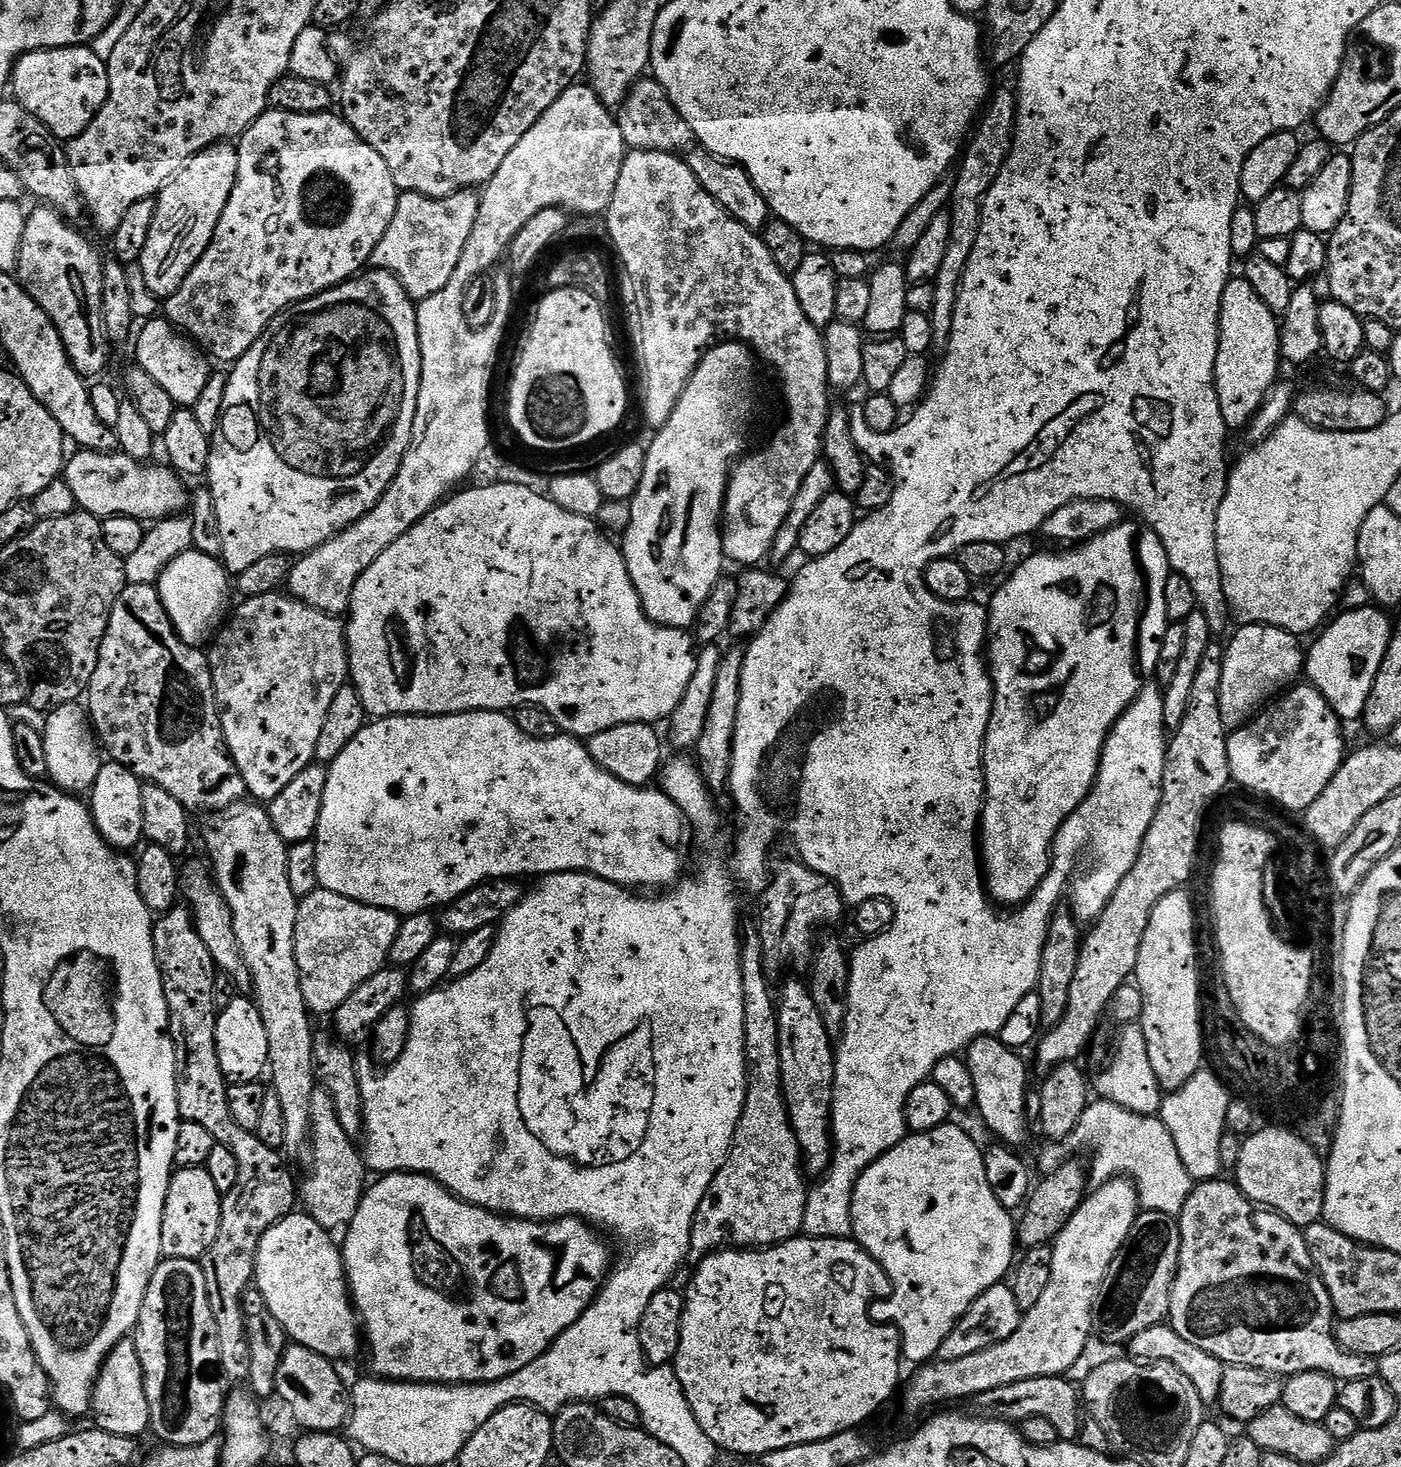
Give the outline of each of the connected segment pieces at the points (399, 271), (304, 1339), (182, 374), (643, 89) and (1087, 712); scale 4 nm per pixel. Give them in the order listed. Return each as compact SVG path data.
M475 191L455 192L446 198L430 198L417 192L403 193L396 201L394 218L390 226L386 226L386 234L382 234L382 242L374 250L370 264L373 269L388 272L396 276L400 284L413 301L419 302L430 298L430 294L438 294L458 267L458 258L462 258L462 249L470 238L470 230L474 230L474 222L478 222L478 206L480 197Z
M297 1210L282 1218L278 1226L266 1230L262 1246L258 1246L255 1287L260 1289L260 1300L274 1318L284 1327L292 1344L300 1344L325 1356L330 1361L340 1362L343 1356L352 1356L362 1348L362 1321L352 1303L348 1286L348 1274L344 1270L344 1258L339 1243L332 1241L333 1233L312 1216Z
M153 318L143 325L144 328L135 337L135 363L146 374L151 374L154 382L170 394L172 401L178 406L194 406L198 398L202 398L202 389L214 371L209 357L189 337L185 336L175 324L167 318Z
M654 78L639 80L618 109L618 123L622 130L625 149L634 152L671 152L684 154L693 147L694 137L686 118L678 114L670 94Z
M1121 522L1118 526L1114 526L1110 530L1106 530L1102 534L1092 536L1084 543L1069 547L1067 550L1056 550L1060 552L1040 552L1037 556L1032 556L1029 560L1024 560L1016 569L1011 569L1012 577L1005 582L1004 588L1000 588L992 596L992 612L987 613L989 637L986 645L986 659L990 665L990 675L992 678L992 713L990 714L990 722L988 723L988 733L984 739L984 811L980 817L978 825L978 836L982 841L982 875L986 881L986 891L993 901L1000 906L1019 906L1027 902L1034 890L1038 890L1038 886L1045 878L1048 877L1048 870L1052 866L1052 844L1056 841L1058 830L1066 822L1066 818L1070 818L1070 814L1074 814L1074 810L1078 810L1078 806L1090 794L1090 790L1096 781L1096 775L1100 772L1100 759L1102 758L1102 750L1104 743L1111 732L1113 726L1118 722L1118 718L1124 711L1134 703L1138 698L1138 694L1143 690L1145 684L1149 683L1156 675L1156 667L1158 666L1158 654L1162 650L1162 638L1166 634L1170 623L1166 614L1166 582L1170 575L1168 566L1168 555L1164 549L1164 544L1158 538L1158 534L1151 530L1145 530L1139 523L1128 524L1129 522Z

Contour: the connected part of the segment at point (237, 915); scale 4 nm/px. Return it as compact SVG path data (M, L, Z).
M256 802L237 806L224 815L209 815L207 820L208 825L204 828L204 844L208 847L206 856L214 869L220 893L224 895L232 911L234 934L238 934L238 944L242 946L244 961L252 975L251 995L255 999L256 1009L262 1014L262 1026L266 1026L270 1076L272 1072L270 1088L278 1094L278 1102L282 1105L282 1115L286 1121L284 1148L288 1150L300 1148L303 1144L305 1147L309 1143L312 1131L310 1104L318 1081L314 1062L313 1017L302 994L300 967L296 961L296 923L300 905L297 892L290 890L290 878L286 874L289 845L284 843L278 830L274 830L267 807Z

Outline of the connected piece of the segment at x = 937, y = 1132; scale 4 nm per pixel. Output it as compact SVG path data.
M947 1122L930 1129L928 1132L912 1132L904 1137L898 1146L894 1146L886 1154L876 1159L858 1178L854 1198L852 1199L852 1236L857 1244L869 1252L882 1266L882 1270L890 1278L892 1283L892 1295L890 1303L893 1304L891 1319L894 1327L900 1332L900 1350L905 1361L912 1366L927 1364L939 1357L942 1342L954 1330L956 1323L970 1310L974 1298L978 1298L990 1286L1001 1283L1013 1271L1014 1261L1018 1251L1018 1224L1013 1213L994 1198L994 1190L990 1190L990 1182L986 1182L986 1166L984 1165L984 1153L981 1145L976 1145L955 1122Z

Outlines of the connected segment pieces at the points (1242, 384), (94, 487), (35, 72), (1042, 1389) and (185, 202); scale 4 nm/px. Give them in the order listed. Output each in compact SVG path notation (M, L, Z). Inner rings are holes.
M1243 278L1229 280L1220 307L1220 341L1216 359L1216 393L1222 418L1230 430L1247 429L1260 412L1282 369L1278 317L1254 294Z
M76 450L73 456L71 453L67 457L62 478L74 493L77 509L81 512L89 512L101 518L129 516L145 522L159 522L170 516L181 515L189 507L190 492L184 489L185 481L171 467L159 468L154 463L146 466L145 461L135 460L120 450Z
M88 46L25 52L12 68L11 95L61 142L73 140L87 130L108 100L109 90L107 63Z
M1039 1376L1022 1382L1010 1382L1010 1386L998 1386L998 1390L983 1392L975 1397L979 1411L1009 1422L1023 1422L1026 1418L1046 1418L1058 1430L1061 1441L1076 1442L1080 1438L1082 1396L1064 1376Z
M232 142L211 144L209 148L187 160L179 174L155 197L154 226L150 226L150 238L146 238L146 250L142 250L138 263L142 266L146 286L156 297L173 296L182 286L182 282L186 282L190 270L210 246L214 238L214 230L218 226L218 218L222 218L222 210L226 210L226 202L230 202L230 194L234 190L237 174L236 144Z

